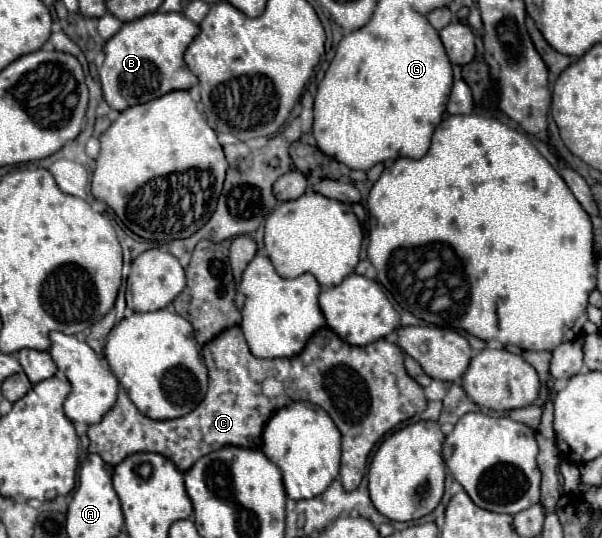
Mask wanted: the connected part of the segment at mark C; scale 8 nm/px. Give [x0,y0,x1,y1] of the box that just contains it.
[89,326,427,492]

